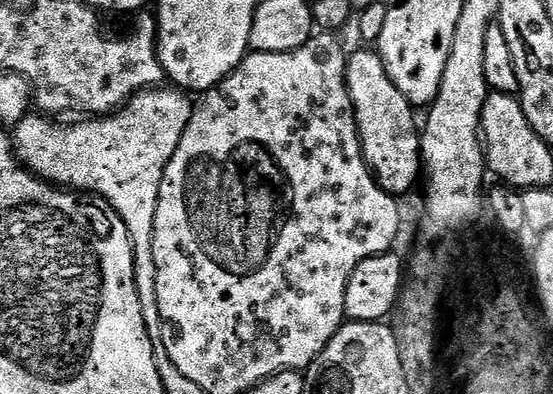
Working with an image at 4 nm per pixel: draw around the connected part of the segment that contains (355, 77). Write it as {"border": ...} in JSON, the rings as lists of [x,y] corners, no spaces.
{"border":[[[372,49],[364,50],[368,51],[356,51],[348,55],[348,92],[356,114],[360,148],[364,150],[364,160],[372,170],[376,184],[388,195],[401,197],[422,175],[422,131],[418,119],[416,123],[417,112],[406,101],[406,97],[398,93],[398,85],[390,81],[379,54]]]}

